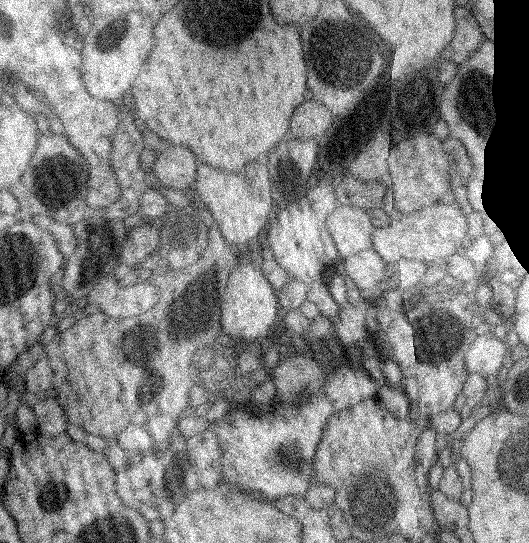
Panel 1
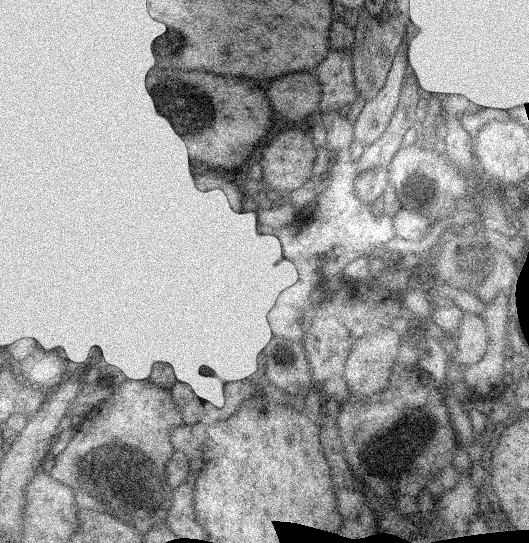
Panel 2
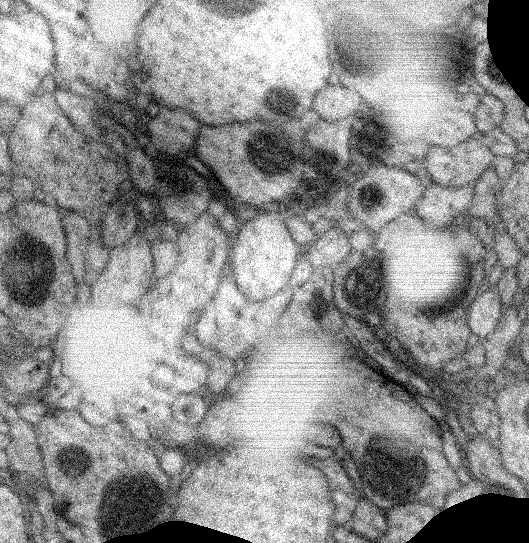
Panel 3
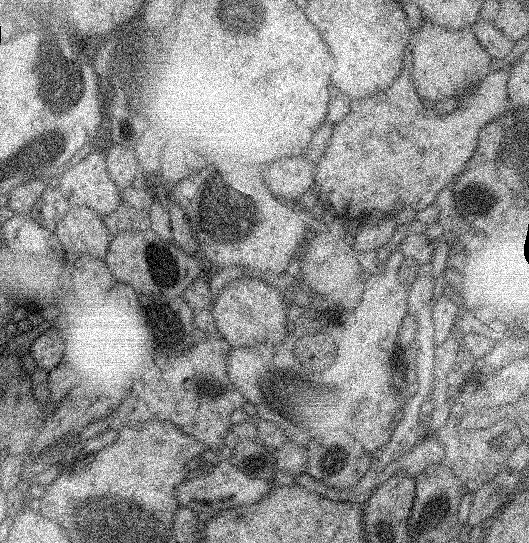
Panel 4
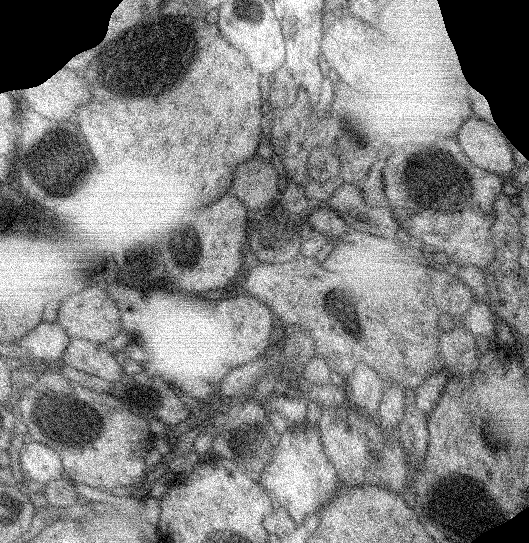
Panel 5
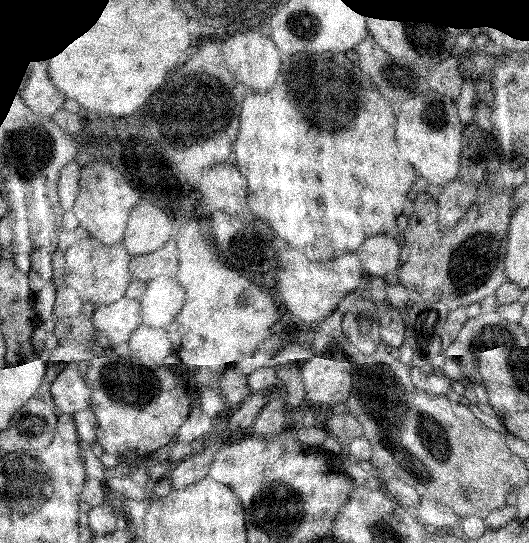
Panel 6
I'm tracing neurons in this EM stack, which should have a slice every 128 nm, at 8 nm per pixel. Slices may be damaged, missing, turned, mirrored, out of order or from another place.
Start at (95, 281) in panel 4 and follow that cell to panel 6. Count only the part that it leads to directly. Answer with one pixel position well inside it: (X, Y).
(118, 321)

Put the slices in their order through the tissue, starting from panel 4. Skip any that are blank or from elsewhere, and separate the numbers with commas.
4, 2, 3, 5, 1, 6

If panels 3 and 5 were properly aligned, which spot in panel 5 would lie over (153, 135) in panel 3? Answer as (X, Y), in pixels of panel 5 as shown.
(267, 180)

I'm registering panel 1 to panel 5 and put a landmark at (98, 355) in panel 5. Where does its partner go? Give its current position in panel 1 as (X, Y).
(362, 267)

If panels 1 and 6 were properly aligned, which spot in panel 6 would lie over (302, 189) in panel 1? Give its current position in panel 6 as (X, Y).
(219, 263)

